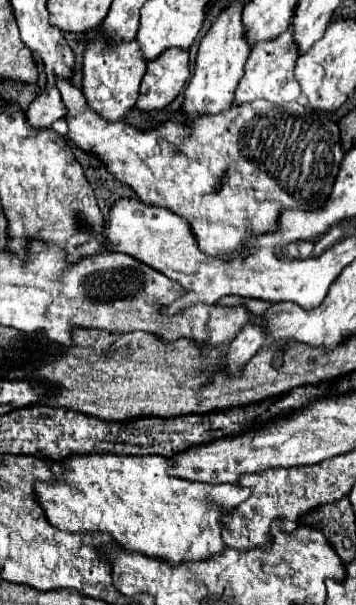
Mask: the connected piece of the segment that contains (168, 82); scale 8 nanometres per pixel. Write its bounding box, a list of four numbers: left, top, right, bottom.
[137,50,189,112]

